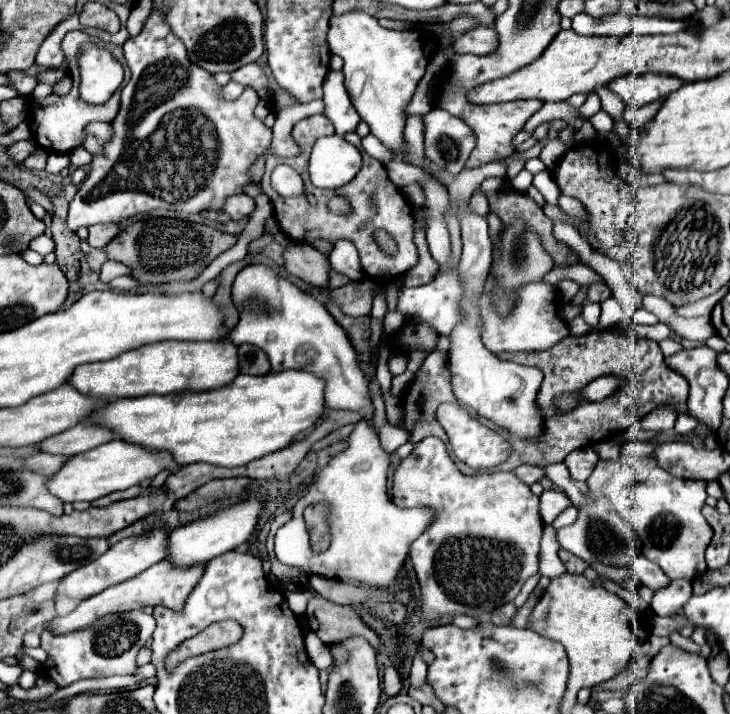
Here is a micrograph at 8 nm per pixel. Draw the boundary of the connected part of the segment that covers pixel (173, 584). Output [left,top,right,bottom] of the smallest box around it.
[44,562,204,634]

